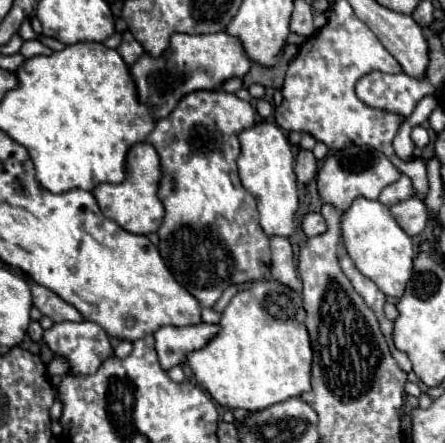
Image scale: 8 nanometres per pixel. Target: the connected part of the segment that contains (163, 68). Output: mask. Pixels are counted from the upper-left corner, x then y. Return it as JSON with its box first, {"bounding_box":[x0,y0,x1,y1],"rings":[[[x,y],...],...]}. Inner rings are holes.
{"bounding_box":[131,31,251,117],"rings":[[[225,31],[211,33],[211,35],[183,35],[175,33],[171,37],[171,61],[177,71],[169,71],[169,49],[159,59],[149,57],[147,53],[139,57],[131,65],[131,77],[139,91],[139,99],[155,109],[155,117],[167,117],[181,97],[197,89],[217,89],[223,81],[231,77],[243,77],[249,67],[251,59],[245,53],[241,41]]]}

